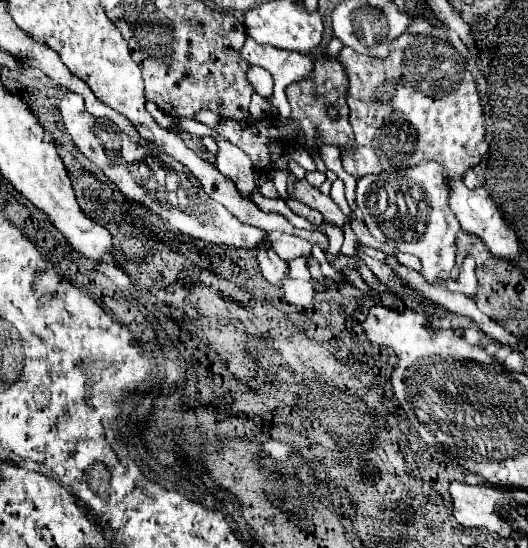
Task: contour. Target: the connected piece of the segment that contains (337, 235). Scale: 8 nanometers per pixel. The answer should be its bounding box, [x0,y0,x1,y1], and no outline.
[325,224,344,265]

